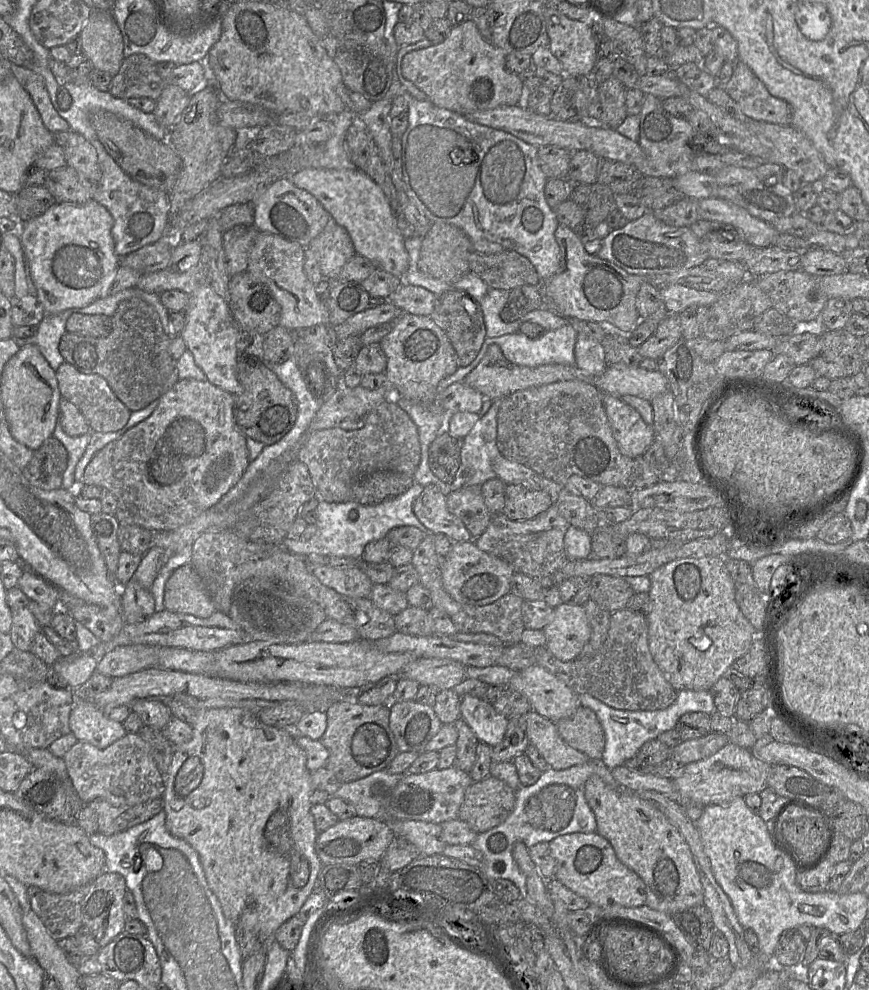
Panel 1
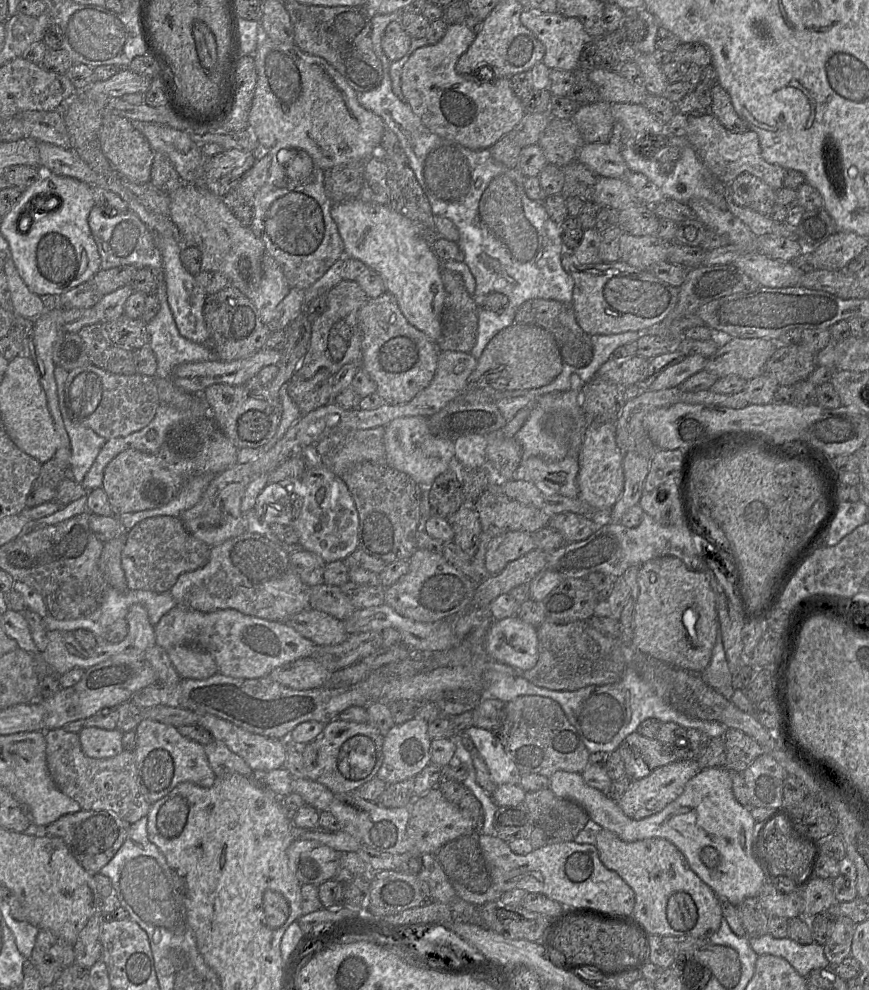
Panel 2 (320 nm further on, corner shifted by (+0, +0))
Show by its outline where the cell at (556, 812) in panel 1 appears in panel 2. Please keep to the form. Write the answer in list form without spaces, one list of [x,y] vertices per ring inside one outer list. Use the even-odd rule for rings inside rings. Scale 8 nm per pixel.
[[[549,789],[526,792],[523,803],[532,818],[528,840],[534,849],[545,845],[573,841],[590,820],[587,812],[576,802],[558,797]]]

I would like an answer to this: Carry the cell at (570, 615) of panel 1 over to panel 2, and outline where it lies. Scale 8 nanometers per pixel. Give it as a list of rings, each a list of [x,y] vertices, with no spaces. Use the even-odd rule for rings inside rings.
[[[517,616],[494,621],[485,637],[484,649],[494,661],[520,673],[538,661],[537,628]]]

